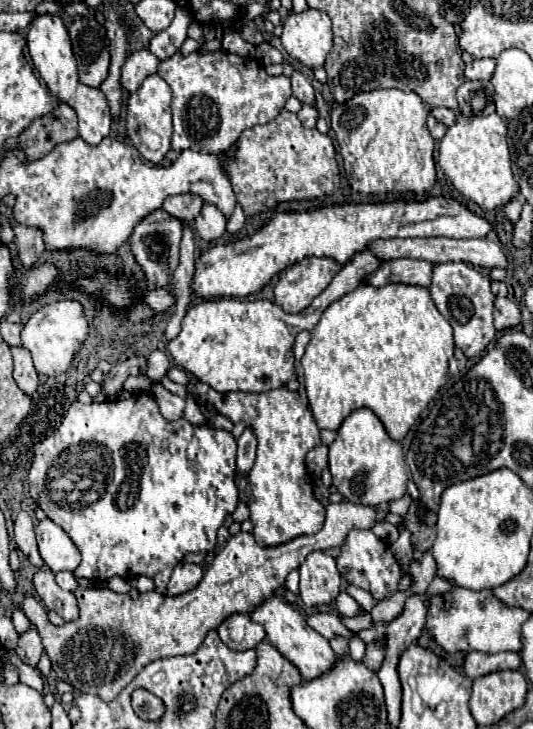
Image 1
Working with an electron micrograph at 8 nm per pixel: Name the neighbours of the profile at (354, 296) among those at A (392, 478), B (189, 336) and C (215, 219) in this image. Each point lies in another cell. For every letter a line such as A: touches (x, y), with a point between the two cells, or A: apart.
A: touches (376, 416)
B: touches (332, 302)
C: apart

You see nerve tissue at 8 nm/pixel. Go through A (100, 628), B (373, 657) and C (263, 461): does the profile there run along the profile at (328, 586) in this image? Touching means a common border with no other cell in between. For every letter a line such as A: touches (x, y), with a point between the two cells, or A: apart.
A: touches (308, 554)
B: apart
C: apart

